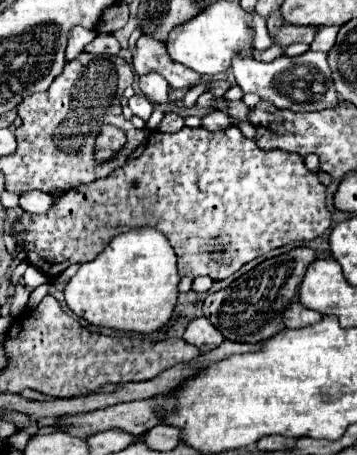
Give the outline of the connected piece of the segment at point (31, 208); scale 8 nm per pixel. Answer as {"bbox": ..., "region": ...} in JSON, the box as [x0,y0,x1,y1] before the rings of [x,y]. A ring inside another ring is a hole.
{"bbox":[19,190,55,214],"region":[[[29,190],[21,194],[19,206],[29,214],[43,214],[45,210],[53,208],[53,202],[55,202],[53,194],[41,192],[41,190]]]}

